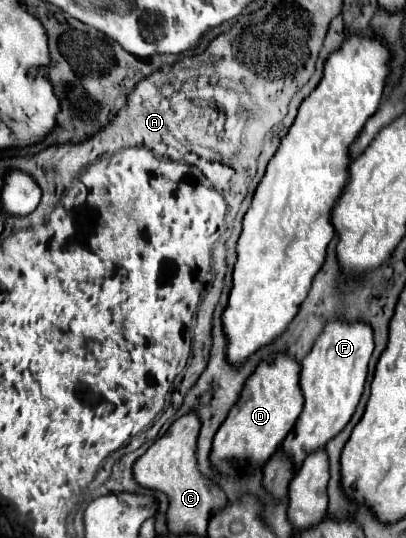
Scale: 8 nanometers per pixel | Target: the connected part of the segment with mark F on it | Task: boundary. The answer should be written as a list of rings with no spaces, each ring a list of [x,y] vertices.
[[[330,320],[316,338],[312,350],[302,360],[300,386],[304,392],[304,408],[282,442],[282,448],[292,456],[294,468],[300,468],[304,458],[318,448],[324,448],[352,418],[364,390],[368,360],[374,350],[370,324]]]

